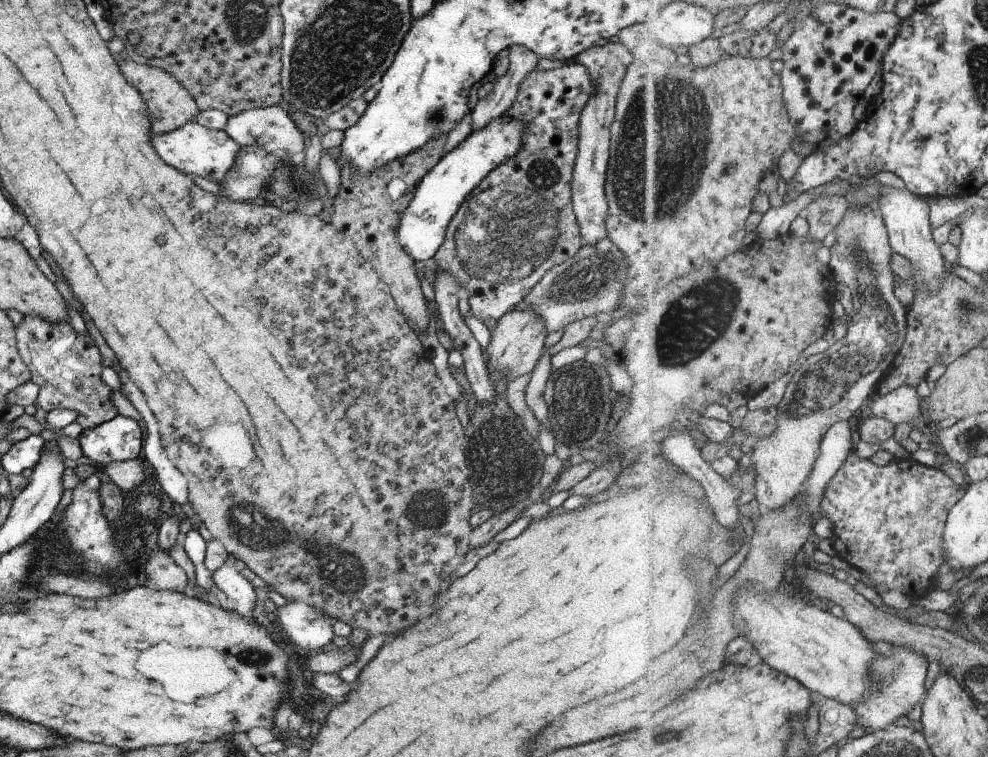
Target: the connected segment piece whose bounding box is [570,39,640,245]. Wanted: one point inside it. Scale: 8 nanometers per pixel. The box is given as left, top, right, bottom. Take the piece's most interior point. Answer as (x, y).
(606, 63)

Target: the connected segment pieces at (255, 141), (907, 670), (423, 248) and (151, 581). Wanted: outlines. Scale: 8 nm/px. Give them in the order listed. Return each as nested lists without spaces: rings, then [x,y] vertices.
[[[277,105],[244,110],[238,112],[235,116],[227,117],[227,123],[223,130],[233,142],[236,142],[242,148],[259,147],[270,155],[289,152],[301,157],[307,146],[303,143],[303,134],[297,129],[289,115],[288,109]]]
[[[892,646],[894,652],[889,658],[880,656],[876,660],[872,679],[878,684],[878,690],[866,697],[859,705],[853,708],[858,714],[858,724],[861,727],[869,726],[873,731],[883,730],[895,722],[904,721],[905,714],[913,710],[919,700],[925,695],[925,680],[927,680],[927,668],[929,660],[923,654],[905,647]]]
[[[499,115],[483,128],[471,131],[451,151],[443,155],[416,184],[413,198],[401,215],[396,230],[399,244],[411,259],[429,263],[444,237],[444,230],[465,197],[499,163],[516,155],[526,126],[515,117]]]
[[[156,547],[144,564],[147,584],[159,590],[183,592],[185,573],[173,563],[166,552]]]

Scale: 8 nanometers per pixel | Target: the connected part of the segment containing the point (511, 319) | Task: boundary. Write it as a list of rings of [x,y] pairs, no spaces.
[[[515,307],[505,311],[497,320],[494,331],[490,336],[486,348],[485,362],[488,370],[488,378],[494,388],[497,379],[504,380],[504,386],[525,374],[531,372],[543,350],[543,339],[546,335],[546,326],[541,315],[532,311],[529,307]]]

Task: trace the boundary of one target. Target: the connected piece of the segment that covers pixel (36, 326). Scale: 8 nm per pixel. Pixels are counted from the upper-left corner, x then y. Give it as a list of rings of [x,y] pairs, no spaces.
[[[25,315],[22,322],[14,328],[14,335],[16,336],[15,348],[18,350],[20,359],[29,369],[30,380],[38,386],[35,404],[47,413],[53,409],[77,411],[78,418],[75,421],[82,429],[95,428],[118,414],[109,401],[109,393],[112,390],[99,378],[102,367],[99,364],[99,351],[90,338],[77,336],[67,322],[47,321],[46,318],[37,315]]]

